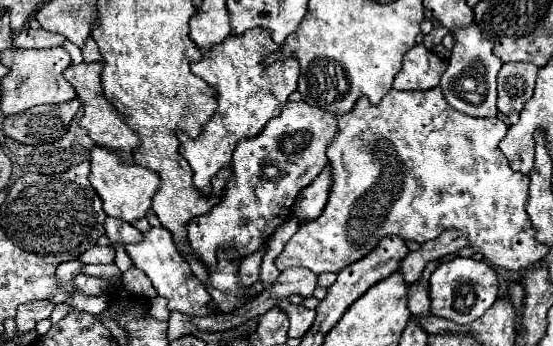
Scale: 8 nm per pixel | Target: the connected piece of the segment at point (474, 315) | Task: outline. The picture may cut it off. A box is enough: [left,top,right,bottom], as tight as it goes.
[429,257,499,325]

